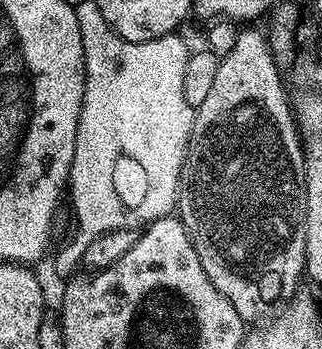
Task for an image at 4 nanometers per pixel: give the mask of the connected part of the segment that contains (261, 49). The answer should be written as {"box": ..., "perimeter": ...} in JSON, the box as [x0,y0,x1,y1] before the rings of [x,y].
{"box":[176,26,306,322],"perimeter":[[[258,26],[243,27],[238,33],[232,50],[228,50],[228,54],[219,59],[214,83],[205,101],[200,102],[200,106],[195,111],[192,134],[186,147],[186,157],[182,167],[182,180],[178,183],[176,205],[176,215],[192,238],[192,246],[200,258],[200,266],[204,266],[204,274],[208,274],[208,282],[212,282],[212,286],[216,286],[216,290],[220,290],[220,294],[224,294],[224,298],[228,298],[228,302],[236,306],[236,314],[240,314],[243,322],[260,319],[277,300],[289,301],[299,291],[298,283],[304,280],[306,271],[304,262],[304,210],[306,209],[304,162],[306,158],[303,141],[300,139],[300,131],[294,119],[291,97],[286,97],[286,88],[282,85],[281,74],[278,73],[279,61],[270,48],[267,33],[265,31],[262,33],[260,29],[254,27]]]}

